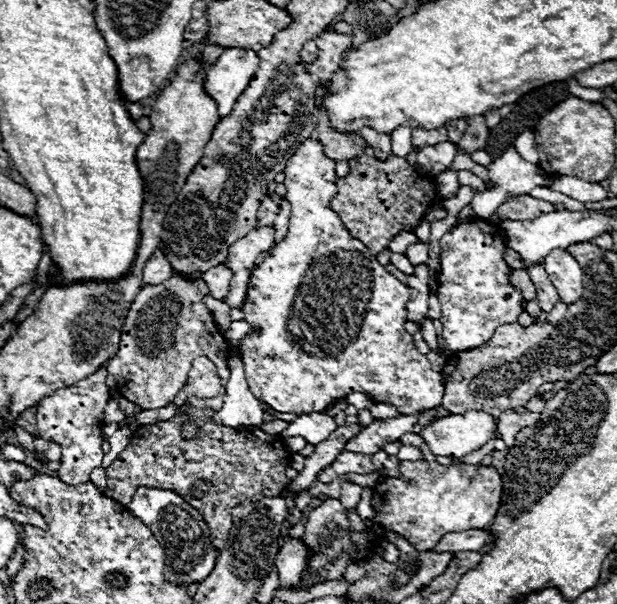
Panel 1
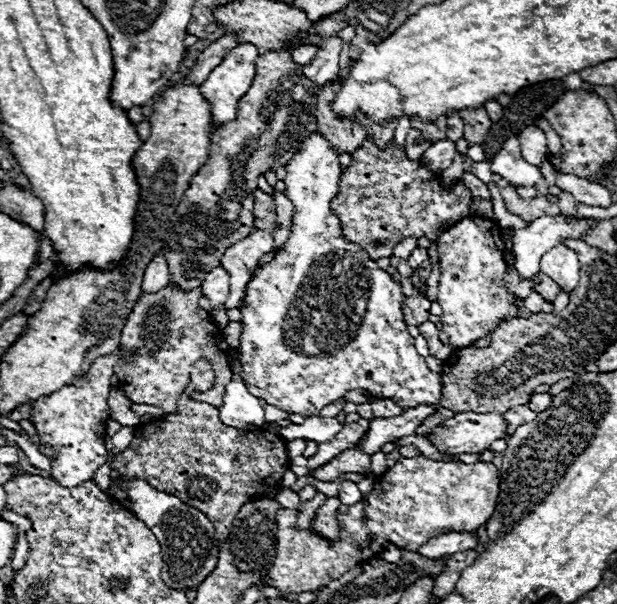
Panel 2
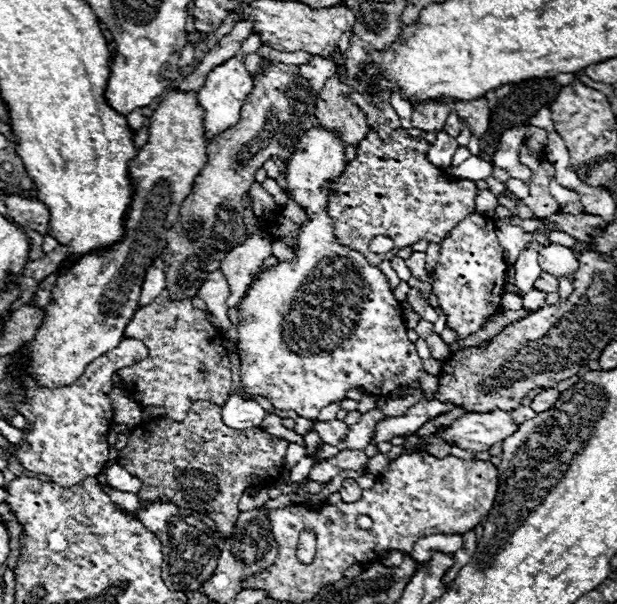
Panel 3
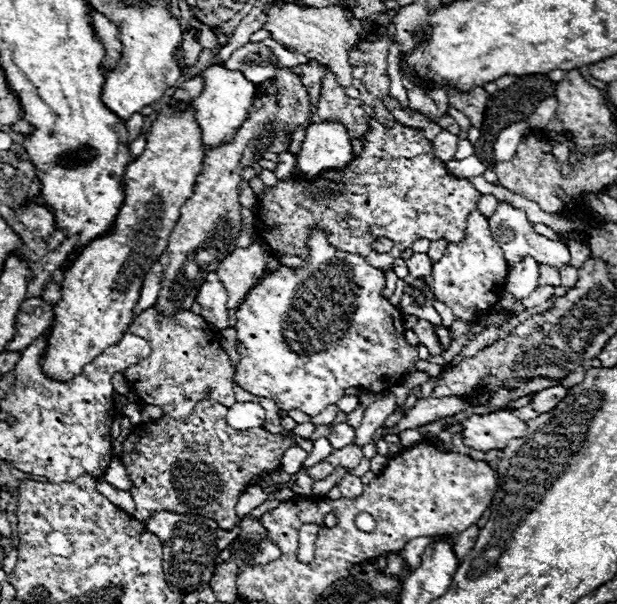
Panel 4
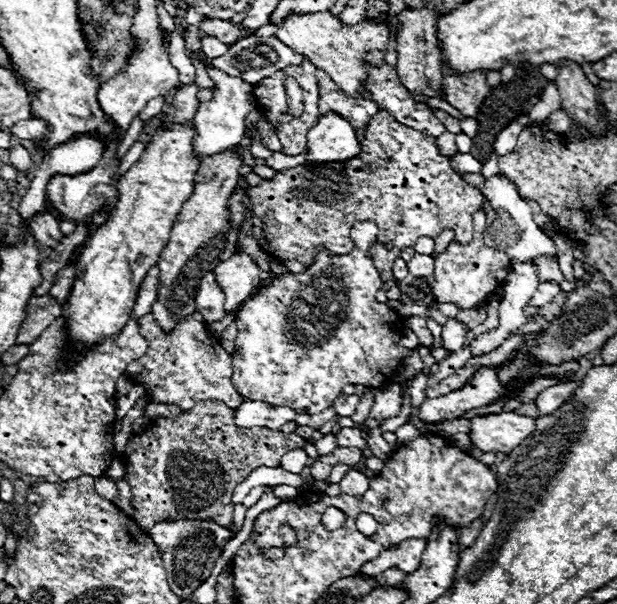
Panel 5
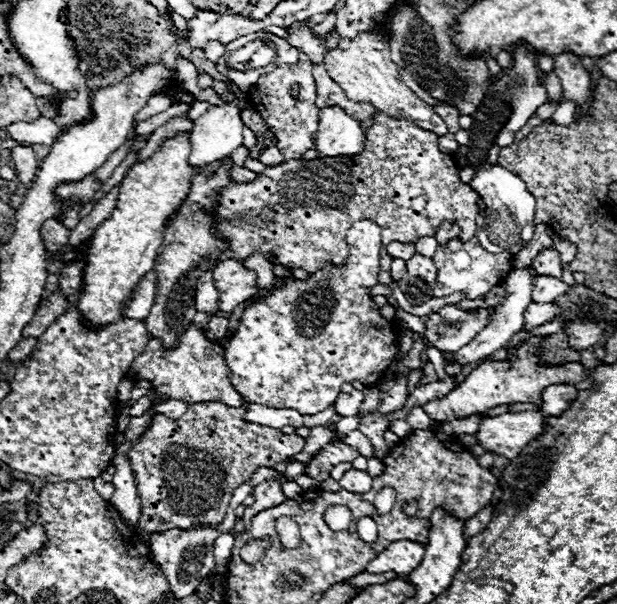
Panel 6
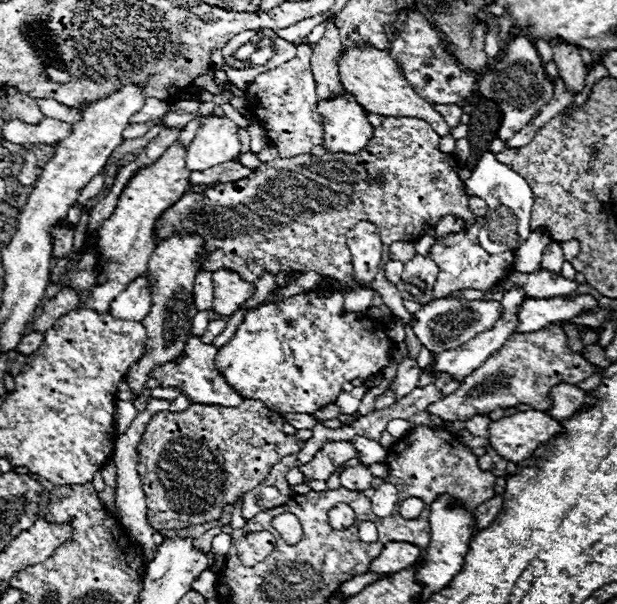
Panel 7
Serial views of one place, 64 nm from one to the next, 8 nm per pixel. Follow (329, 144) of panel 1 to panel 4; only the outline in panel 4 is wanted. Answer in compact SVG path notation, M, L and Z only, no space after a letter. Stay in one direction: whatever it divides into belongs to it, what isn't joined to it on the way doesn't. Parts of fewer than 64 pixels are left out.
M326 74L322 78L322 92L316 106L316 116L322 122L344 124L350 140L358 140L368 132L370 108L354 98L348 98L336 78L332 74Z

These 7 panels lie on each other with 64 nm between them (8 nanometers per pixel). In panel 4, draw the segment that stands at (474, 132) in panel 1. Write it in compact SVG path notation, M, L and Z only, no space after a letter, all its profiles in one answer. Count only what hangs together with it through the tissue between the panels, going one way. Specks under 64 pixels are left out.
M478 88L470 94L456 94L454 90L448 92L448 104L456 110L460 110L464 116L468 116L470 124L474 128L482 128L484 122L484 110L488 104L488 94L484 88Z

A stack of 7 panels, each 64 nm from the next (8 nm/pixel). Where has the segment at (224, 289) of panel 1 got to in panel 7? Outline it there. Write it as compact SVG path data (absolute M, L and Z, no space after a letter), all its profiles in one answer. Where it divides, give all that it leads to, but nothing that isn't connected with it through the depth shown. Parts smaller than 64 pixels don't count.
M202 270L194 282L194 304L198 310L212 310L214 300L214 286L212 286L212 272Z

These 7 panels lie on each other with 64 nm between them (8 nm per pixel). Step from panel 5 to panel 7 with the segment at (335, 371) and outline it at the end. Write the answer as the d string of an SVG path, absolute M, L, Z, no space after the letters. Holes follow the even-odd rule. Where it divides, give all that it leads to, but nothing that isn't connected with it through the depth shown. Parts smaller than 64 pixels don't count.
M360 224L352 228L354 242L350 244L352 254L352 268L354 278L362 282L362 286L370 284L376 278L376 272L380 268L380 254L382 254L382 242L378 236L378 228L374 224ZM326 278L330 282L332 294L324 296L318 290L294 294L290 298L282 298L276 302L260 304L250 310L242 324L236 328L236 334L228 344L218 350L216 366L226 378L226 382L238 390L242 398L258 400L266 408L276 412L296 412L296 414L314 414L316 410L334 404L338 394L342 392L344 382L352 382L360 378L372 378L380 374L382 368L388 366L390 354L394 350L394 342L388 338L382 322L366 314L354 314L344 310L344 290L356 290L354 286L340 284L334 278Z

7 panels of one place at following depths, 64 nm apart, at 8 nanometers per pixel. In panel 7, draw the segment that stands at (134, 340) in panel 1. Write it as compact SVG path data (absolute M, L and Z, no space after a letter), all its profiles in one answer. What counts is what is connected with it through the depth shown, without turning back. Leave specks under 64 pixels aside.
M188 336L182 354L184 358L176 358L172 362L156 366L150 372L150 378L156 378L160 382L160 388L180 388L180 392L188 396L188 400L194 404L220 404L228 408L236 408L242 404L242 396L236 390L232 390L230 384L226 384L222 374L218 374L218 368L216 368L218 348L216 346L204 344L200 336Z

